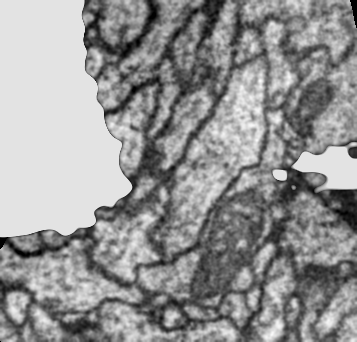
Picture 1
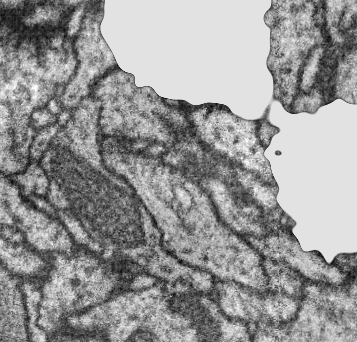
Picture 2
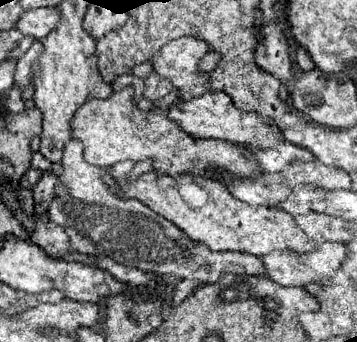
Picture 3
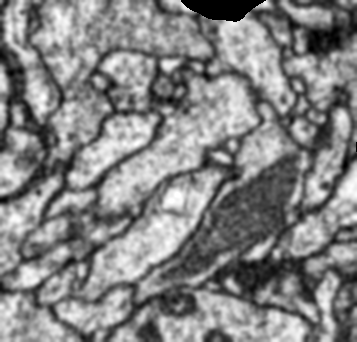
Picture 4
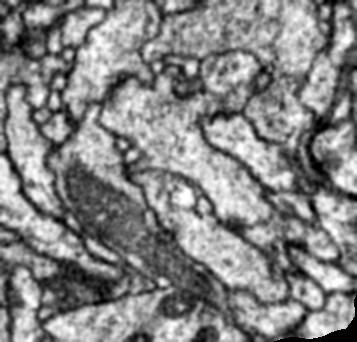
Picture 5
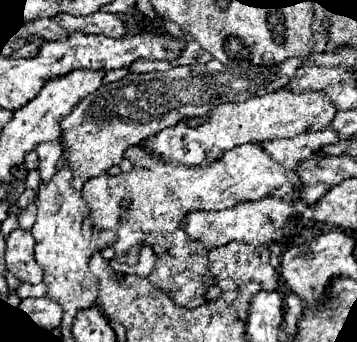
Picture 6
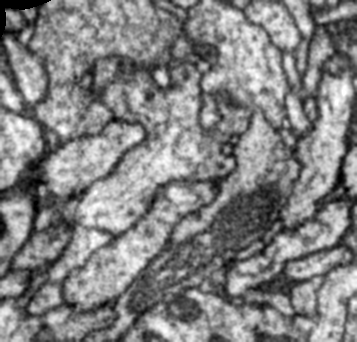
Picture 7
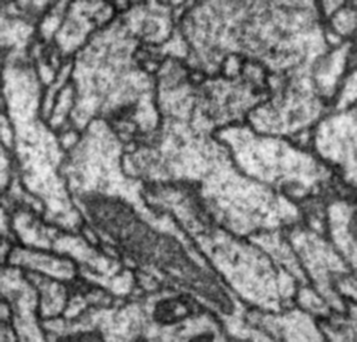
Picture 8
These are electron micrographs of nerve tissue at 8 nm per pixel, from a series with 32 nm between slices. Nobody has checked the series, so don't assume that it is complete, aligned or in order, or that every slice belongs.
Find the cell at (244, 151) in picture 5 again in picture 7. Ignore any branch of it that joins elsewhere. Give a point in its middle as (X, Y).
(78, 164)

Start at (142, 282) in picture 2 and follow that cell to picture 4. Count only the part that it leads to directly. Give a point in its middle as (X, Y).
(229, 283)

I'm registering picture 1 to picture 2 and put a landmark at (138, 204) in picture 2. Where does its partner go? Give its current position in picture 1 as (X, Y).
(223, 199)

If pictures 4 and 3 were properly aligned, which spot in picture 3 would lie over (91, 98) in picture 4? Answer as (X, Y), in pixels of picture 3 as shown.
(228, 69)

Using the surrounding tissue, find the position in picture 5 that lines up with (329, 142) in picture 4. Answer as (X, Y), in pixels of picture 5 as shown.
(27, 142)

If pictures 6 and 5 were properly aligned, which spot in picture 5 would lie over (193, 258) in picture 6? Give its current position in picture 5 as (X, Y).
(232, 101)

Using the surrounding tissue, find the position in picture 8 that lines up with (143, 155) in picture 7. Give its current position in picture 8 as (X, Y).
(213, 155)

